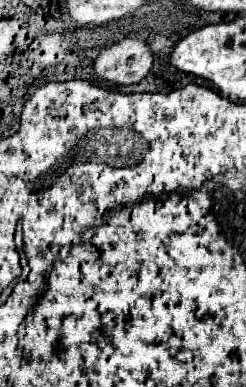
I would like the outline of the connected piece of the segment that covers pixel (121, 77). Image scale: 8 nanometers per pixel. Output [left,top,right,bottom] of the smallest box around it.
[93,39,153,85]

